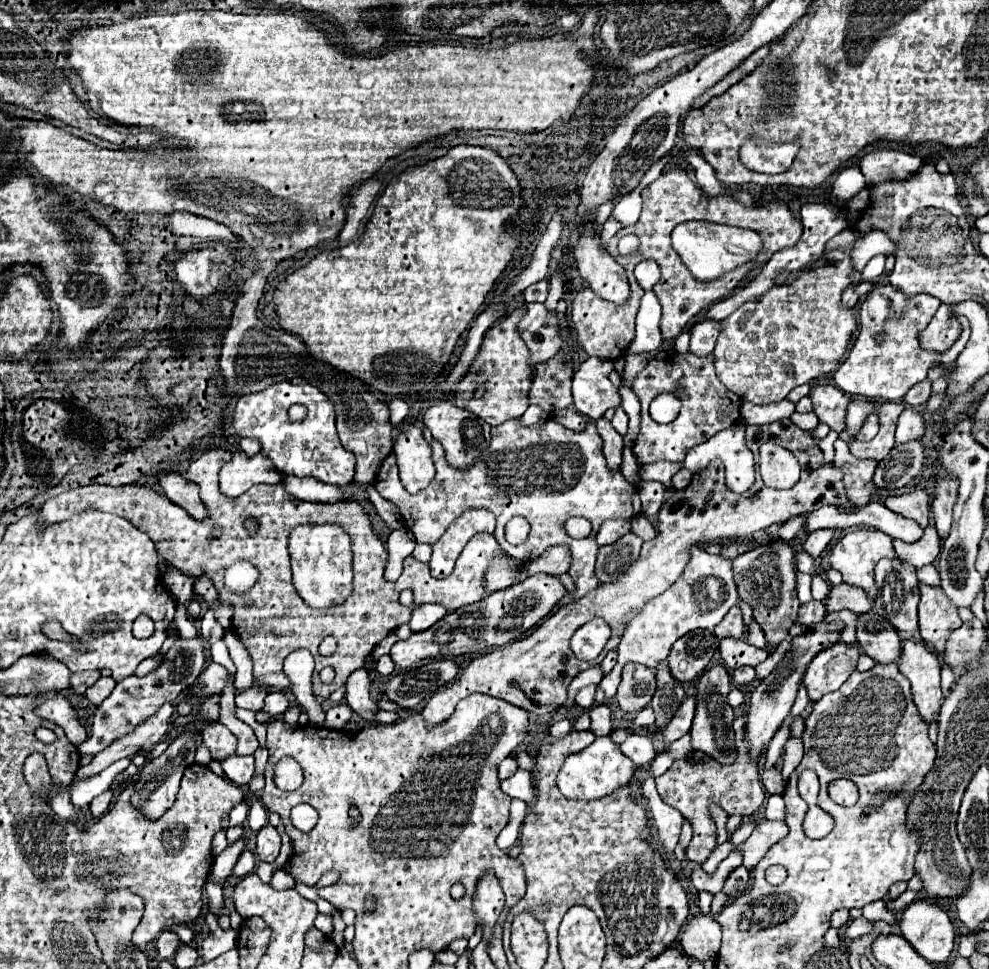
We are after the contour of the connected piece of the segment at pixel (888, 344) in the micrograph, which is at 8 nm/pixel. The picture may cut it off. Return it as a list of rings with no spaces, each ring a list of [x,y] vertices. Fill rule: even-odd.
[[[874,284],[872,292],[866,294],[866,300],[860,304],[858,322],[860,334],[848,354],[848,358],[834,372],[834,382],[840,390],[852,396],[866,398],[882,398],[882,400],[900,400],[908,388],[926,380],[926,372],[930,366],[940,362],[954,362],[962,348],[968,342],[970,328],[966,316],[958,316],[962,326],[960,338],[946,352],[930,352],[922,350],[918,342],[918,334],[928,326],[936,312],[936,298],[928,294],[906,296],[902,290],[894,290],[892,284]],[[884,334],[884,340],[878,342],[876,336]]]

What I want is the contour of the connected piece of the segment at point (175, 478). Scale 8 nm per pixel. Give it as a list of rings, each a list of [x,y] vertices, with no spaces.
[[[166,472],[158,476],[158,484],[166,498],[180,508],[184,508],[192,518],[202,520],[206,516],[206,508],[198,496],[198,486],[176,472]]]

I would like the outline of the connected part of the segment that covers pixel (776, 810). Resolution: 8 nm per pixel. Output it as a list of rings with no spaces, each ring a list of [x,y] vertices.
[[[772,794],[772,796],[768,798],[764,816],[766,816],[768,820],[784,820],[784,818],[786,818],[786,806],[784,806],[780,794]]]

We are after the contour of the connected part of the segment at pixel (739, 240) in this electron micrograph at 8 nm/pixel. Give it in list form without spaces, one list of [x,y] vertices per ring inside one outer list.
[[[690,220],[678,224],[672,230],[672,248],[678,252],[682,264],[686,264],[686,268],[694,278],[700,278],[702,282],[710,282],[720,274],[726,274],[756,258],[756,254],[762,250],[762,238],[748,228]]]

